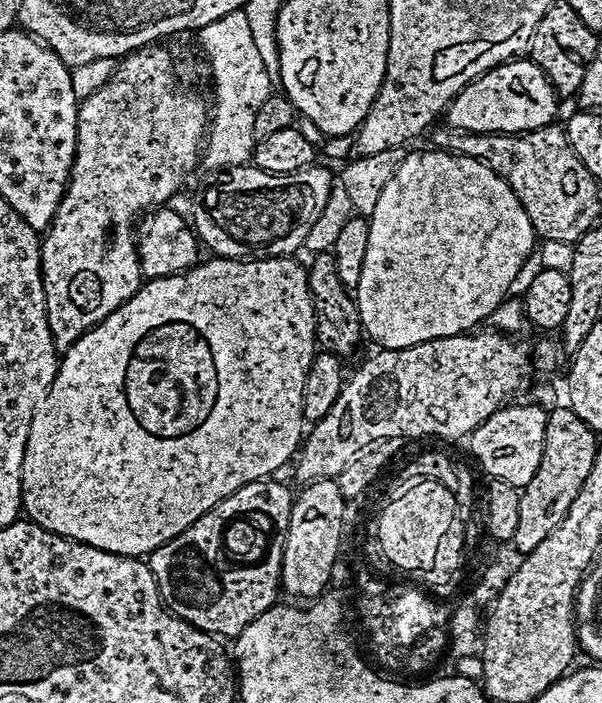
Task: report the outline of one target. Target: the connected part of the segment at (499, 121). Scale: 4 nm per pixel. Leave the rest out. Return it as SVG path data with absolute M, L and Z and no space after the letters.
M530 58L507 60L486 74L471 80L448 103L447 123L463 132L489 134L519 134L547 128L556 116L558 93L546 74Z

